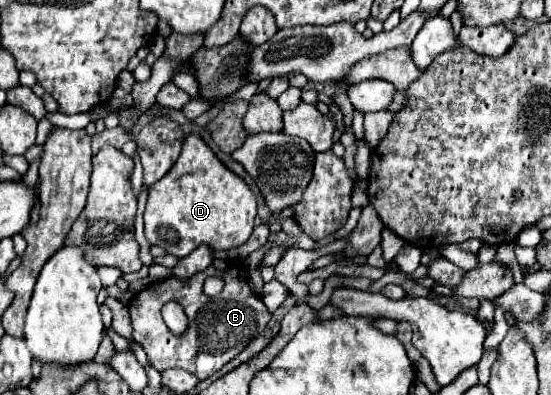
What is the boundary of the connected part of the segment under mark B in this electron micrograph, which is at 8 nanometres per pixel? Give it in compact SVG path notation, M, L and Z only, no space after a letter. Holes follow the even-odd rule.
M230 261L224 271L216 267L208 267L188 279L168 277L166 281L150 283L146 289L136 293L130 301L128 311L134 327L134 341L142 345L152 367L158 371L166 371L172 367L186 369L198 379L206 379L216 373L222 365L226 365L232 357L236 357L256 335L260 335L270 321L270 311L248 287L248 271L242 263ZM206 277L222 277L224 289L216 297L208 297L202 291L202 283ZM176 301L182 305L188 317L188 329L182 335L172 335L172 331L162 321L160 309L164 303Z

